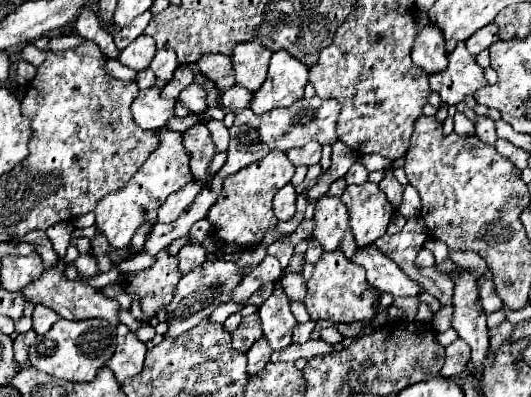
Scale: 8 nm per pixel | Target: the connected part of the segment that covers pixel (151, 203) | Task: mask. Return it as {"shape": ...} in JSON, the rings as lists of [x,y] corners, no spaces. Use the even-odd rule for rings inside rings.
{"shape":[[[163,128],[163,130],[159,130],[159,138],[161,138],[161,146],[145,160],[145,164],[129,180],[129,184],[119,192],[105,196],[95,208],[95,216],[97,216],[95,226],[107,236],[109,244],[117,250],[129,246],[131,236],[135,234],[135,230],[141,224],[155,220],[159,206],[167,200],[169,194],[177,192],[181,186],[185,186],[193,180],[193,174],[189,168],[189,152],[185,152],[185,148],[183,148],[181,134],[169,132]]]}

